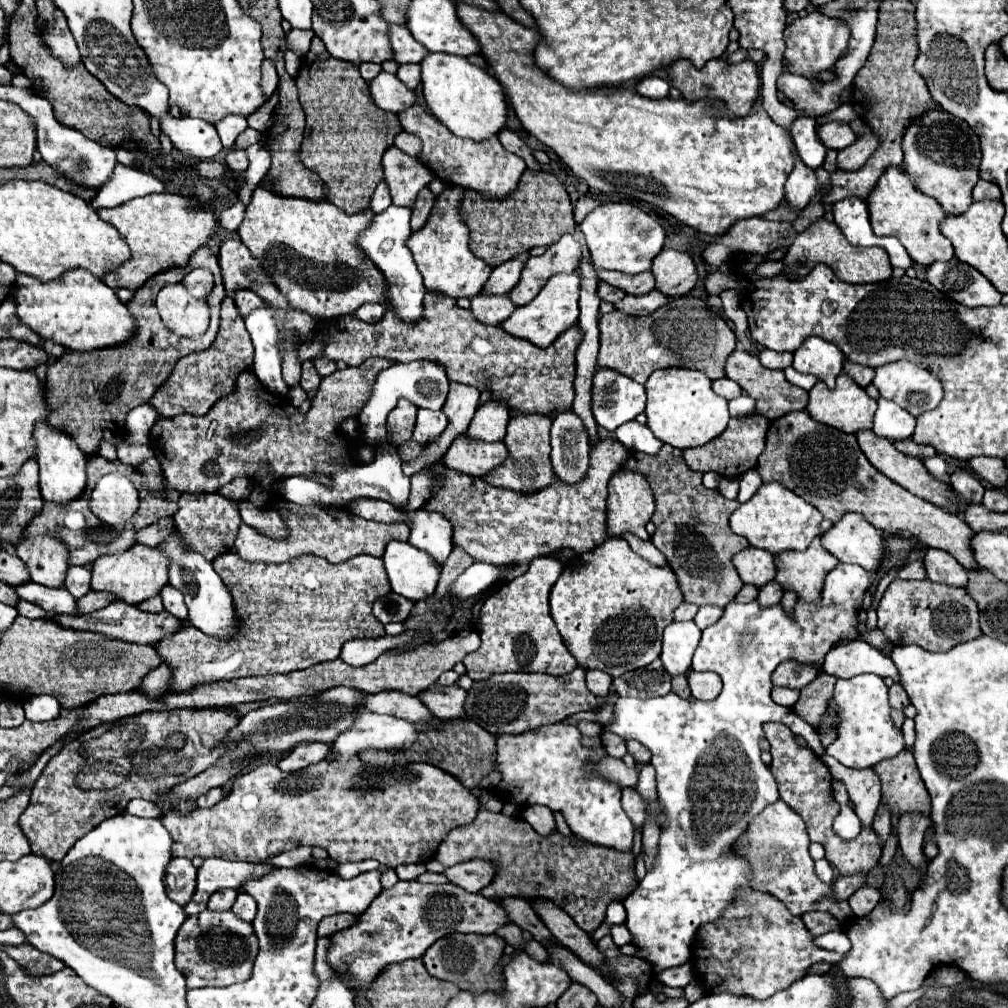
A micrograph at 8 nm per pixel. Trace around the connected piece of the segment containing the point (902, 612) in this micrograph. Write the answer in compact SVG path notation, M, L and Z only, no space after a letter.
M892 580L886 588L877 609L877 627L888 636L892 644L918 644L930 652L946 652L962 642L974 640L982 636L978 624L978 604L968 596L966 588L954 588L946 584L938 584L932 580Z

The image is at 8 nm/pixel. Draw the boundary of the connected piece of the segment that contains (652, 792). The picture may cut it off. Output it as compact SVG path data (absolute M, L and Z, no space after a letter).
M652 764L640 766L638 772L638 784L636 784L638 794L646 800L646 802L656 802L656 776L654 776L654 768Z

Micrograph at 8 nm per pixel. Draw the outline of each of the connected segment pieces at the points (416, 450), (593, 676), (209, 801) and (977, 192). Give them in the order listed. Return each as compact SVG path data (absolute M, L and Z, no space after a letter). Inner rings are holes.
M408 440L406 444L398 446L398 456L400 456L402 462L408 462L408 460L418 458L424 450L426 450L426 444L418 444L418 442L414 442L414 440Z
M588 670L586 672L586 684L588 684L588 690L594 696L604 698L604 696L608 696L608 688L612 684L612 676L608 676L602 670Z
M212 788L210 792L202 794L202 796L196 800L196 806L198 806L198 808L210 808L210 806L214 806L222 796L224 796L224 788Z
M978 180L978 184L972 190L972 198L974 200L986 200L986 198L994 200L994 198L1000 198L1000 188L994 182Z

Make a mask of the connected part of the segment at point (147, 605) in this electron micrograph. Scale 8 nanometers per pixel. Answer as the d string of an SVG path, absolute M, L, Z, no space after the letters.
M154 596L154 598L148 598L148 600L144 600L144 602L140 602L140 604L136 604L140 610L144 610L144 612L162 612L164 610L164 606L162 606L162 598L160 596Z

